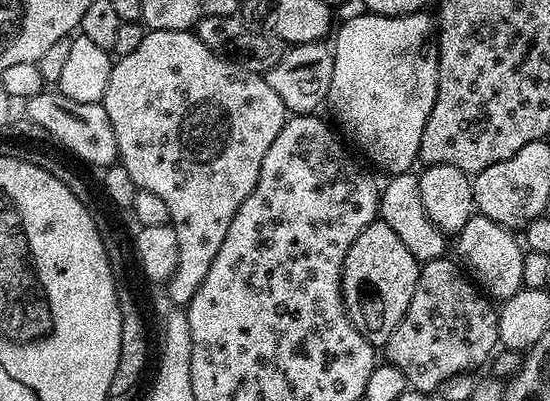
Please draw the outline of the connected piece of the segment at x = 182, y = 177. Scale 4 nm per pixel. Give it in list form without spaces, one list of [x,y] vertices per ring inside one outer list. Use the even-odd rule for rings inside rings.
[[[152,29],[147,32],[145,39],[141,39],[141,44],[134,51],[129,51],[129,55],[119,57],[112,64],[109,87],[105,87],[101,104],[105,107],[105,115],[109,115],[109,123],[113,123],[113,135],[117,135],[119,161],[125,167],[125,171],[129,171],[136,190],[153,191],[153,195],[159,196],[165,207],[169,207],[169,224],[177,231],[177,267],[175,274],[166,281],[165,289],[172,306],[186,307],[193,295],[197,295],[197,287],[201,287],[205,275],[209,275],[209,267],[213,267],[213,259],[217,259],[217,251],[221,251],[221,242],[229,232],[229,223],[233,223],[233,215],[237,215],[237,207],[241,207],[241,203],[249,199],[253,187],[257,187],[257,179],[261,175],[261,159],[265,159],[273,139],[281,135],[281,127],[287,125],[289,114],[285,103],[281,103],[277,91],[269,87],[264,74],[249,71],[242,65],[236,65],[234,61],[217,55],[209,47],[205,47],[205,43],[201,43],[201,39],[196,37],[194,32],[185,29]]]

